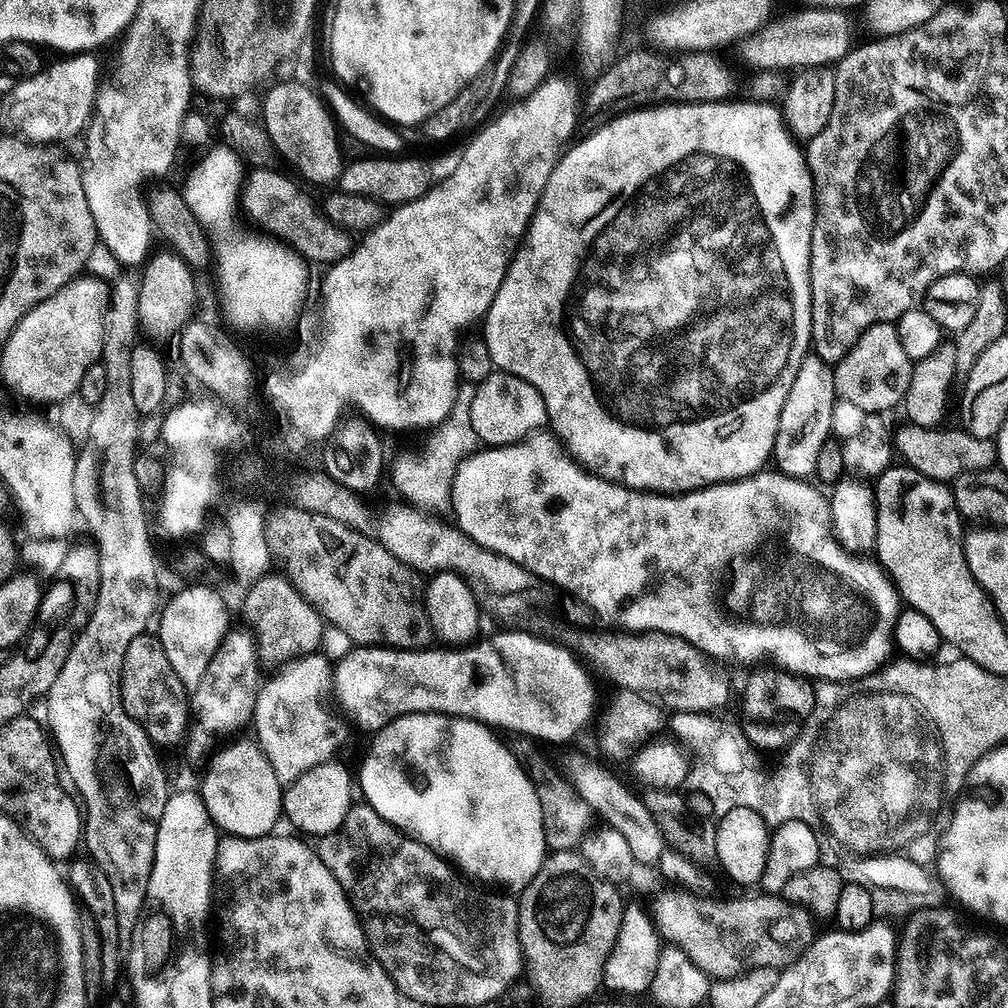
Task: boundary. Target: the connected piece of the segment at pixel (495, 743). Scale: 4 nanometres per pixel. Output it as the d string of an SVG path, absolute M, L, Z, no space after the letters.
M407 712L404 716L398 716L394 720L388 721L379 732L371 737L372 745L368 748L368 753L364 756L364 761L360 764L360 776L358 772L358 788L364 791L363 799L379 814L379 816L386 822L390 822L392 827L405 833L411 834L415 839L421 840L425 846L430 850L434 850L438 855L443 856L445 860L451 862L465 877L471 878L476 882L484 882L480 880L489 880L492 884L505 884L508 888L528 888L532 880L540 874L540 868L544 865L546 859L546 845L544 843L544 831L542 830L542 806L538 806L538 794L532 785L532 779L529 778L528 773L525 772L524 767L517 760L516 755L513 754L511 747L507 743L503 744L496 736L497 733L493 731L489 725L481 724L479 720L467 720L465 716L445 716L443 712Z

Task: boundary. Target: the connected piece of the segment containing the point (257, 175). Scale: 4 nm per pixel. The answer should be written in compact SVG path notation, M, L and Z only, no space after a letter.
M271 167L252 168L240 189L239 207L260 227L257 229L283 242L313 265L331 266L351 252L354 244L348 241L351 240L349 233L326 219L317 201L315 204L306 193L300 192L301 185L295 179L292 181L290 177L274 171Z

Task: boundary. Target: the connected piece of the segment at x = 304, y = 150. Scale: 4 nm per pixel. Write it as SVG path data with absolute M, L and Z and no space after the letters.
M273 83L272 86L276 92L269 87L267 90L272 96L265 91L262 98L268 102L268 123L264 128L266 131L272 128L270 136L276 136L276 141L272 143L275 151L281 157L284 155L300 171L301 181L309 180L310 183L320 186L332 184L328 176L339 181L340 175L336 173L336 152L342 148L342 144L341 141L336 140L338 125L332 113L328 111L328 105L312 88L304 85L279 88Z

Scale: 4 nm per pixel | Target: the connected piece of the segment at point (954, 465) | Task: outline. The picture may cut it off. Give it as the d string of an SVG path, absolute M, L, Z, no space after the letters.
M904 422L896 434L894 432L895 455L899 459L901 456L904 459L901 461L907 467L926 474L926 478L941 482L957 480L962 474L986 470L997 463L996 445L992 440L974 438L974 434L970 434L960 426L948 427L927 428L911 422Z

